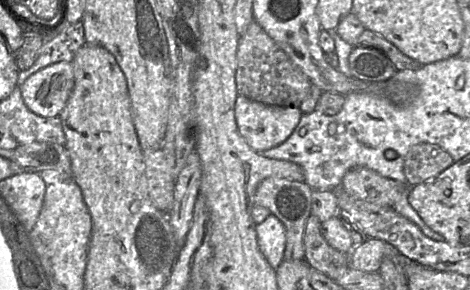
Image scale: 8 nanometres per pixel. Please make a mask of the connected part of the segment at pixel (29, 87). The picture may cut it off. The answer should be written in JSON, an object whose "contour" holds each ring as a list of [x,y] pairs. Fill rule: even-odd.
{"contour":[[[58,62],[37,71],[18,87],[25,105],[31,112],[51,118],[60,115],[73,86],[71,62]]]}

